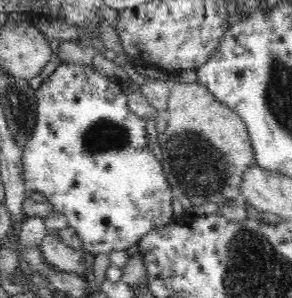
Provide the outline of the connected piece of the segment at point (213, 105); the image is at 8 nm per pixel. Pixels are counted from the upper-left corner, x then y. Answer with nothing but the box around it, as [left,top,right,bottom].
[158,79,254,206]

